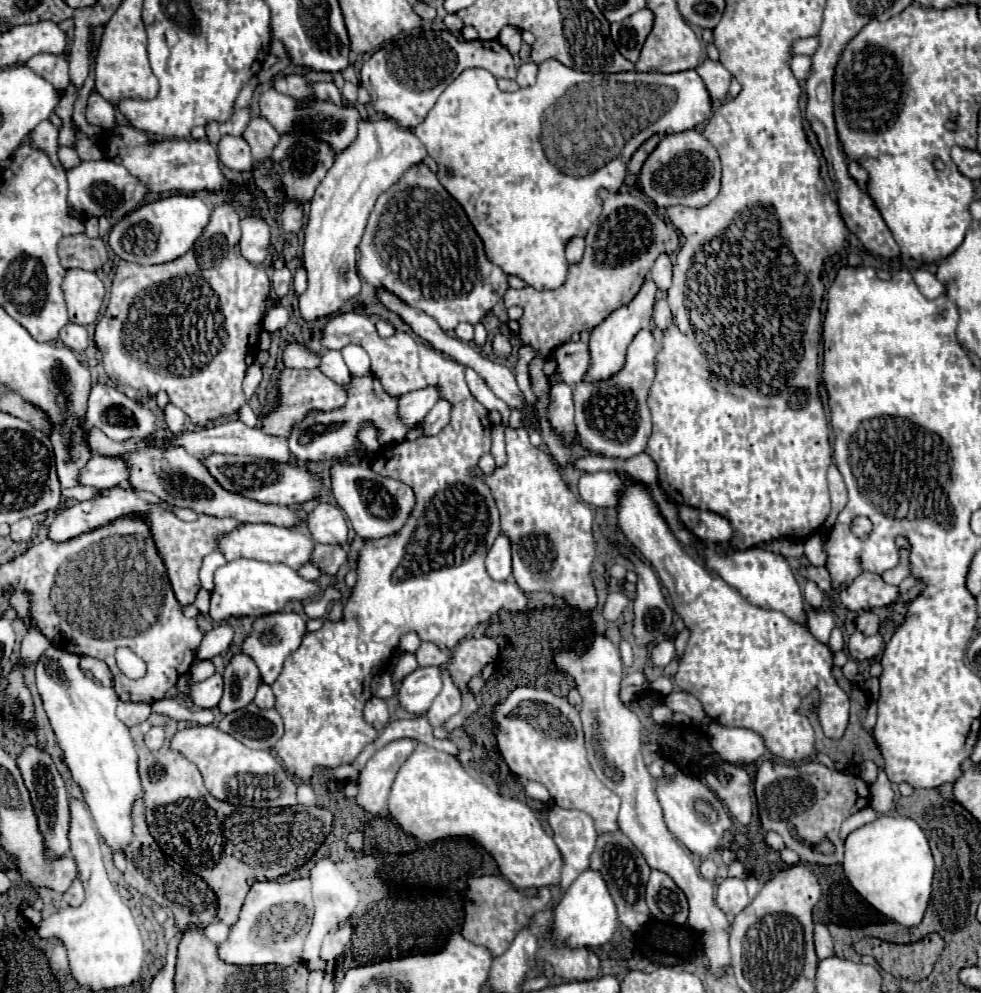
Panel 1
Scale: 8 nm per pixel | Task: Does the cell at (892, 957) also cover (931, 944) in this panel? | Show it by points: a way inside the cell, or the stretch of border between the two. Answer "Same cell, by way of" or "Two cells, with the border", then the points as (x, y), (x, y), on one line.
Same cell, by way of (913, 956)

